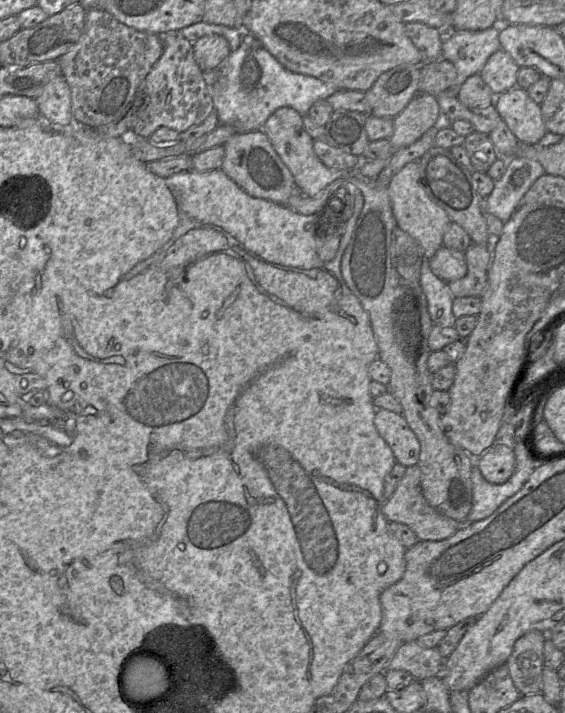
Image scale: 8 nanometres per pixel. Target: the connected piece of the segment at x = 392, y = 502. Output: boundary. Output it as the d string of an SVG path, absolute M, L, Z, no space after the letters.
M419 466L407 467L393 495L385 501L382 512L389 523L398 522L408 526L419 541L442 541L453 536L462 526L429 506L421 490L421 471Z

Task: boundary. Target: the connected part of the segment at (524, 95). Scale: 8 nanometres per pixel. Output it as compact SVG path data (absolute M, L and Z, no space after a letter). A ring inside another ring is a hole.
M521 87L498 95L494 106L520 144L538 144L546 134L540 105Z

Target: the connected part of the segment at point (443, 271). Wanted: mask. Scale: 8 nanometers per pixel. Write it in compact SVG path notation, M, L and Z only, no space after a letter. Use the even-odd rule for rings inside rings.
M445 246L436 251L428 264L431 272L445 282L463 278L467 273L464 253Z

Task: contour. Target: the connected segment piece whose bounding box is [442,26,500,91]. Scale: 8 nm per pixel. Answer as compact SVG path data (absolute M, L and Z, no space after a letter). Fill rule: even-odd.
M492 26L482 31L451 30L444 33L442 58L450 61L457 76L452 87L446 91L458 91L467 78L479 74L492 54L500 50L499 26Z

